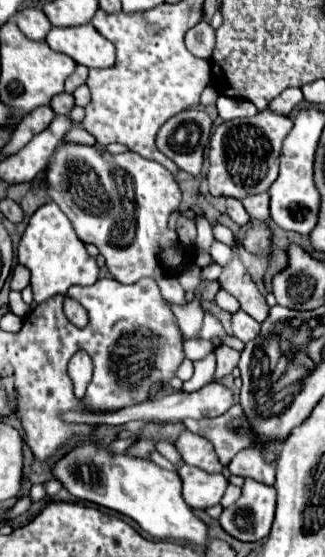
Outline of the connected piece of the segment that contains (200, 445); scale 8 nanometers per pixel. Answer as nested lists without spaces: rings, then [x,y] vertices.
[[[186,432],[186,434],[182,434],[182,438],[178,438],[176,448],[182,454],[186,464],[198,466],[210,474],[222,474],[224,466],[220,464],[212,444],[206,438],[192,434],[192,432]]]

